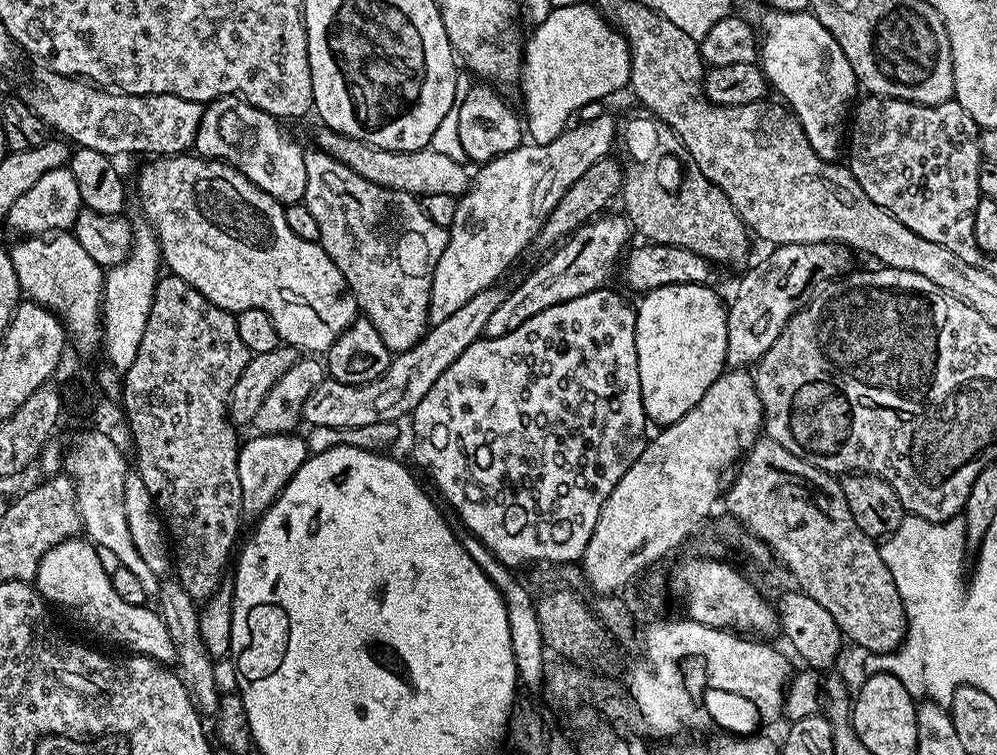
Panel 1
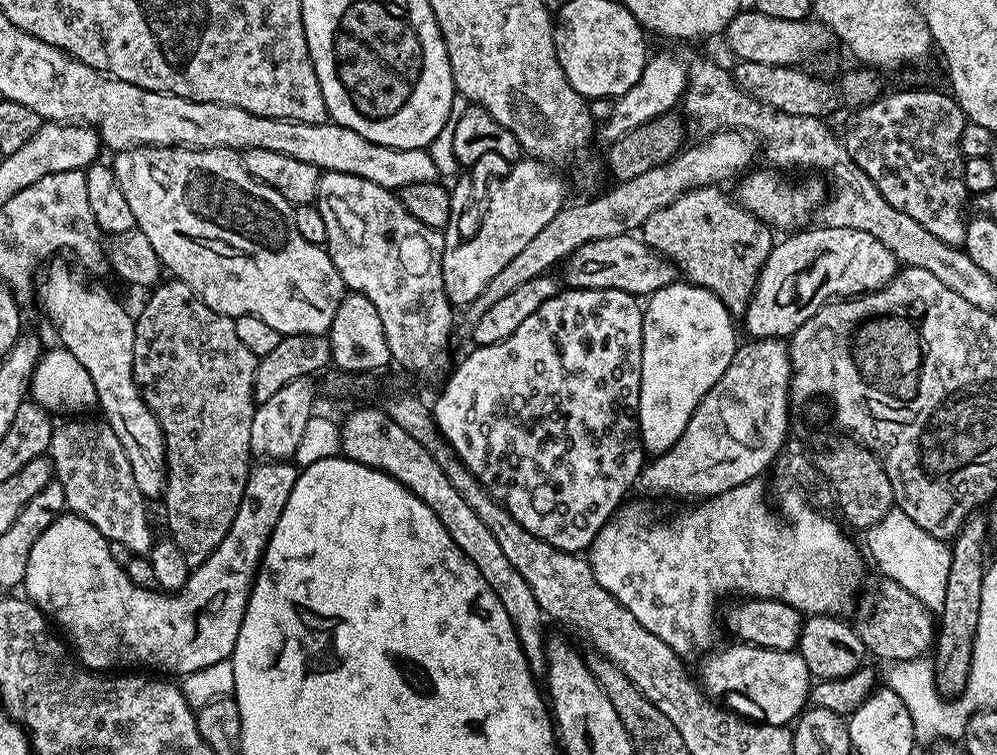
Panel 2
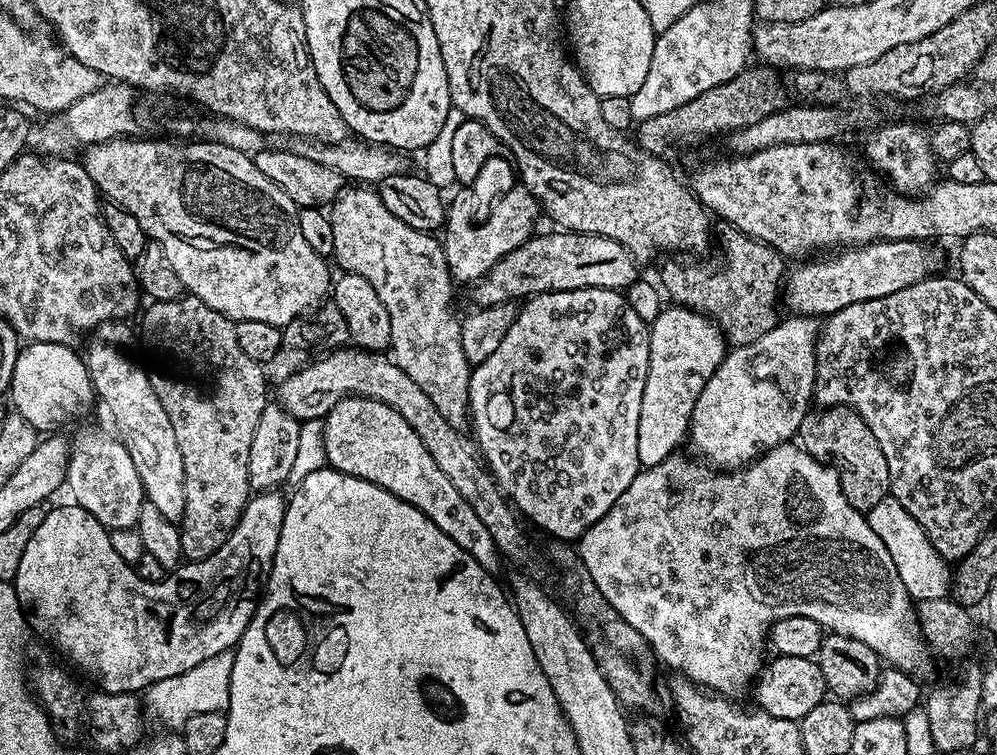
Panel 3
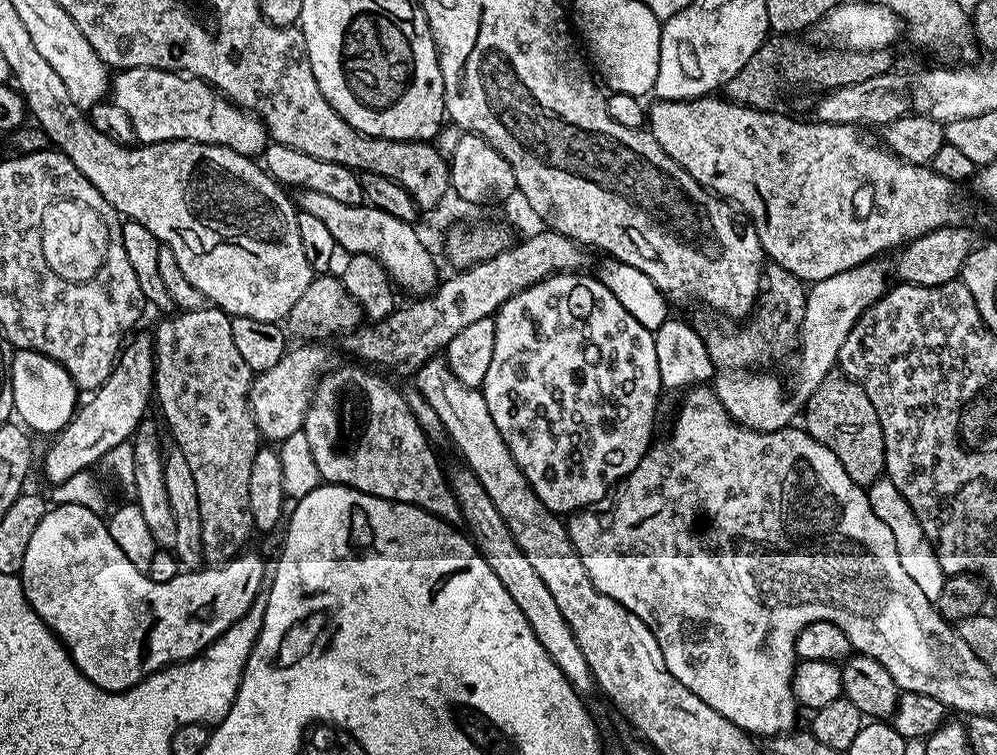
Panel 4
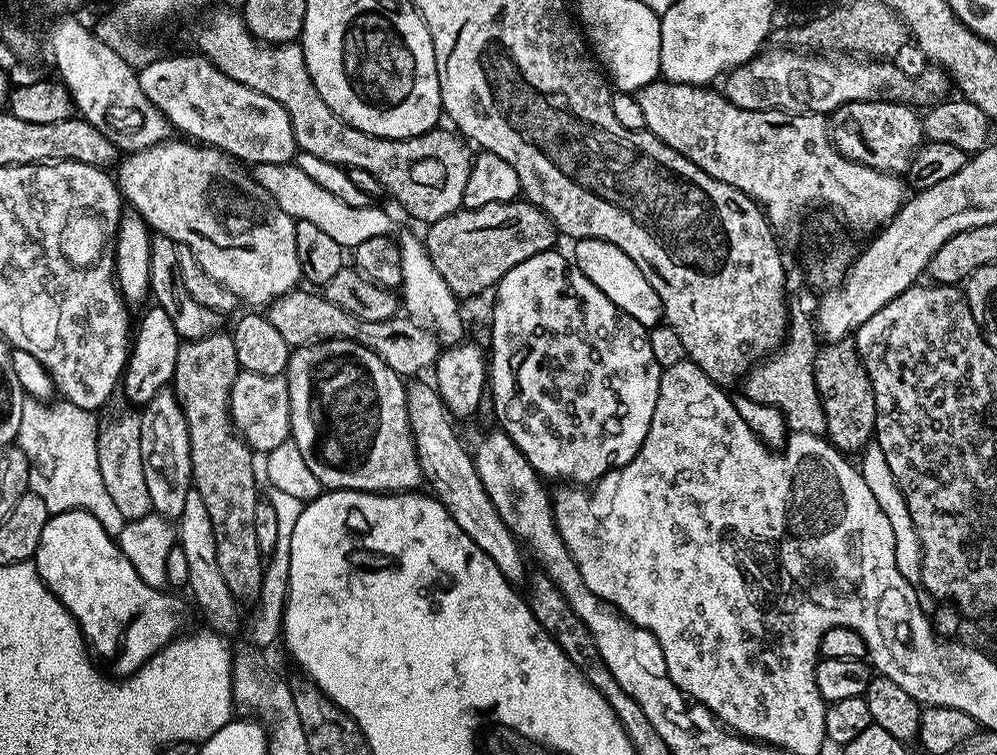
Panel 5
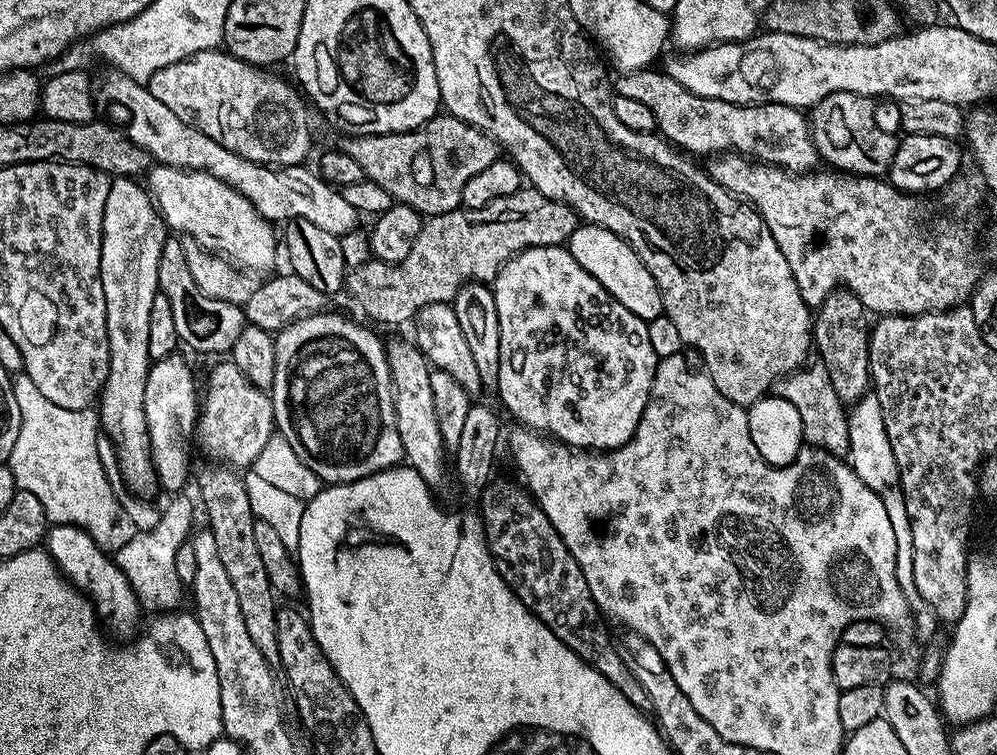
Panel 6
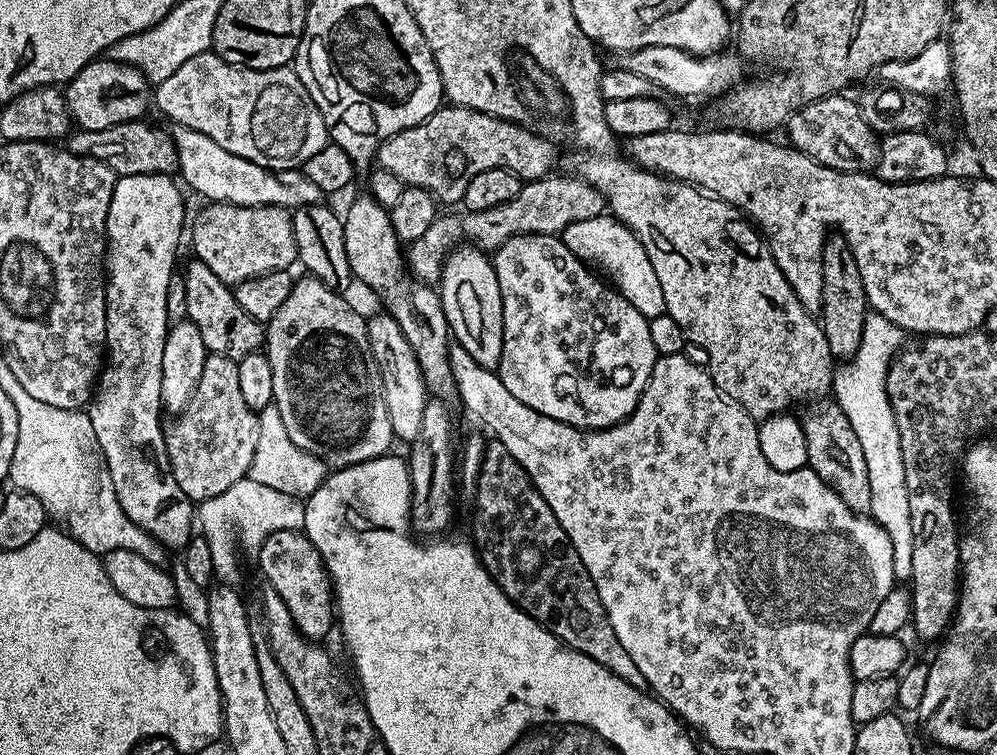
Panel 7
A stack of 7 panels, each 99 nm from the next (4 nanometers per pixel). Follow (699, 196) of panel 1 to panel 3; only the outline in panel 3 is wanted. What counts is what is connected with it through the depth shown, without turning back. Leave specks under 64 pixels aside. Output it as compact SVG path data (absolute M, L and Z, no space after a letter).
M728 226L723 230L718 236L720 264L695 264L692 258L668 258L672 260L661 266L659 283L673 305L701 312L720 327L729 345L746 346L758 342L762 334L774 330L778 323L776 304L778 308L782 300L786 260L775 248L737 228Z

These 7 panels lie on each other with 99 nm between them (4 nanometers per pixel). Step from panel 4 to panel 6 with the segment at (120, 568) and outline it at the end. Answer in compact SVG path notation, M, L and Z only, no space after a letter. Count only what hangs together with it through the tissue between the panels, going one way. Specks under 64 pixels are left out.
M54 524L46 533L46 551L60 569L61 576L91 600L106 632L108 627L109 637L117 636L120 642L128 642L137 635L142 616L139 600L131 589L126 574L119 569L109 553L97 546L94 538L90 538L84 530L73 524Z

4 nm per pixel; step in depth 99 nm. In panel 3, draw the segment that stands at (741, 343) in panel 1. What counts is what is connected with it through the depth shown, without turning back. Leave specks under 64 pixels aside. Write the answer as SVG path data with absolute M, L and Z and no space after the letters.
M877 240L875 244L861 244L859 246L848 246L843 250L837 251L835 254L837 256L832 256L829 260L820 260L824 258L808 258L803 262L797 263L800 264L796 269L789 271L787 273L786 279L782 285L782 304L783 307L788 307L787 310L789 313L798 315L798 316L815 316L817 318L827 318L832 315L834 312L840 312L846 306L854 306L855 304L861 304L867 300L873 300L874 298L886 298L886 294L898 294L898 290L906 290L906 286L914 286L918 282L927 280L929 276L939 273L940 268L940 252L928 242L921 242L919 240Z

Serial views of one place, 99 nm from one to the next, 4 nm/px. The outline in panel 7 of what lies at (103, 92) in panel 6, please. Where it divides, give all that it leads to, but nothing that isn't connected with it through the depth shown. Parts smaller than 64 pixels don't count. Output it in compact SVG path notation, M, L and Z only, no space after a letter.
M176 126L171 129L171 134L180 163L179 179L185 185L188 183L198 195L205 196L205 201L238 204L247 208L278 206L289 210L321 203L322 193L318 186L314 186L314 182L310 182L310 178L304 176L303 171L289 170L277 174L246 158L238 158L238 154L222 150L214 138L206 138L206 134L198 134L198 130Z

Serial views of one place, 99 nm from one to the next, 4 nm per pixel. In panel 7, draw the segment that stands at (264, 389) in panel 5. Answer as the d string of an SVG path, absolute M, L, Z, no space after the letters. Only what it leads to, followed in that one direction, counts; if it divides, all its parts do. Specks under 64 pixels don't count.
M208 355L202 366L202 378L198 378L198 386L190 402L173 420L176 421L164 428L168 461L178 486L182 486L182 494L186 494L189 500L201 502L214 498L247 477L256 449L258 416L248 409L242 399L242 390L238 386L237 361L228 356Z

